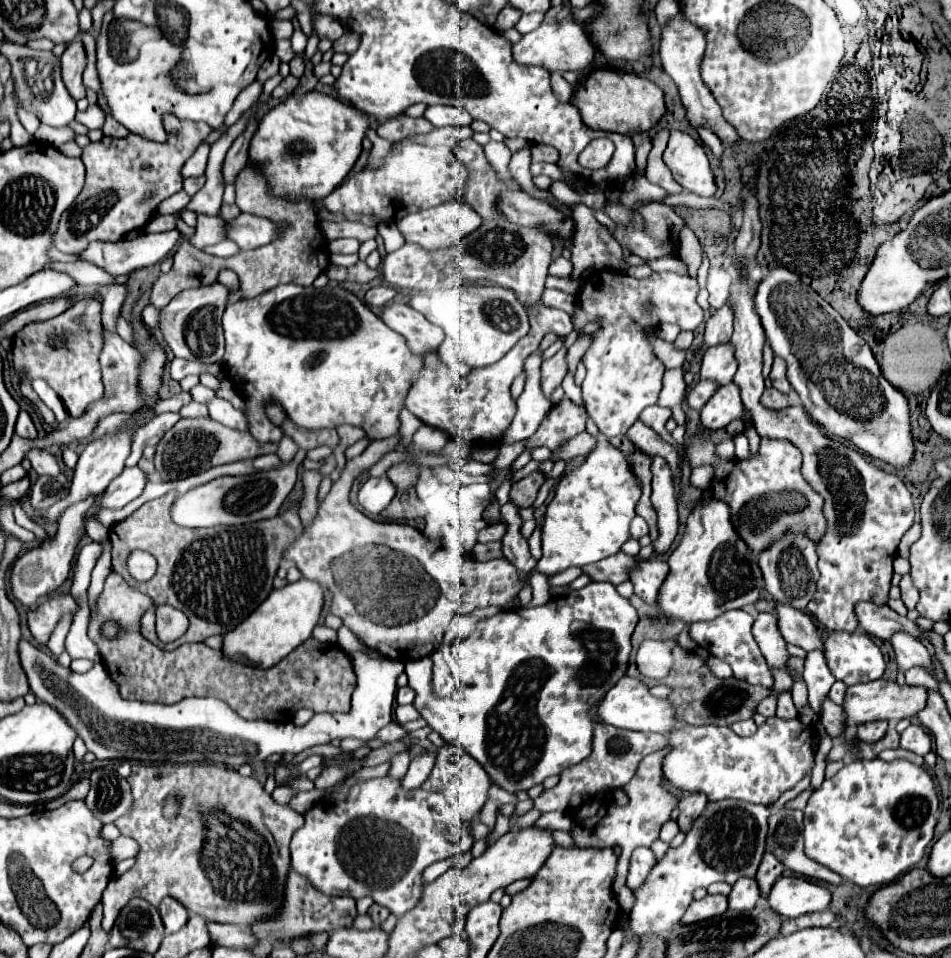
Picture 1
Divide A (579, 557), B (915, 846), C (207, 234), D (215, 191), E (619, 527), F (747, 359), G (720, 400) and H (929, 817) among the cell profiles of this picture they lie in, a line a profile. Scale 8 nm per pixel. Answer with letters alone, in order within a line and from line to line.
A E
B H
C
D
F
G

